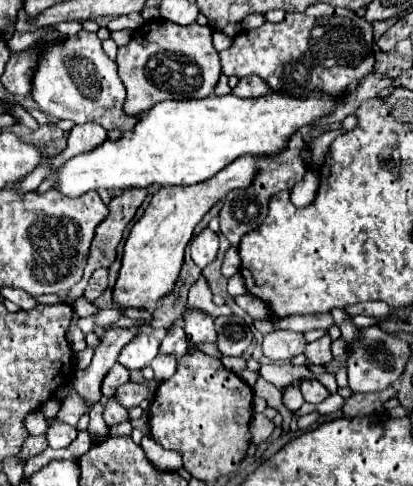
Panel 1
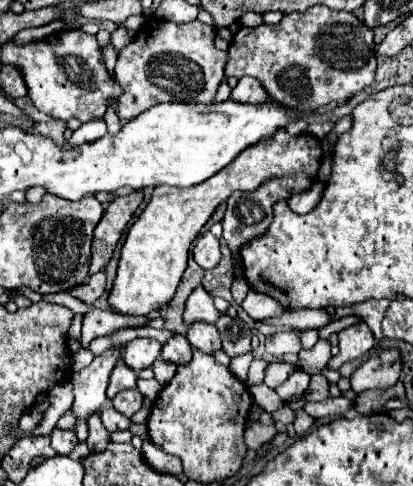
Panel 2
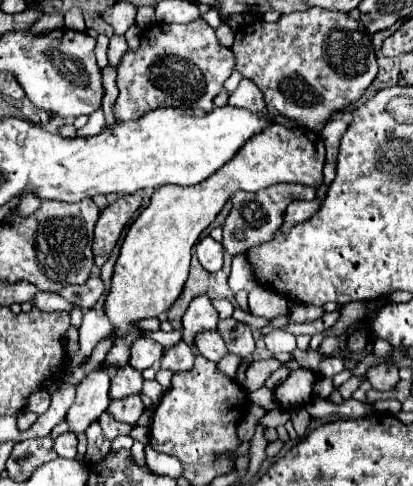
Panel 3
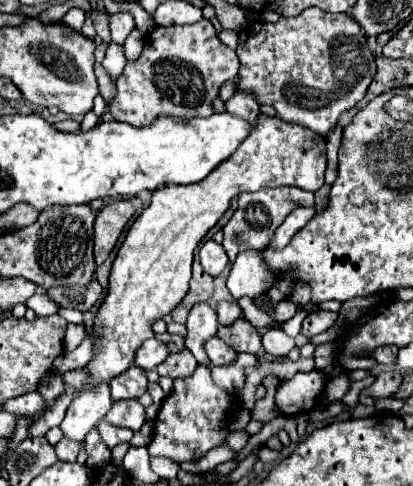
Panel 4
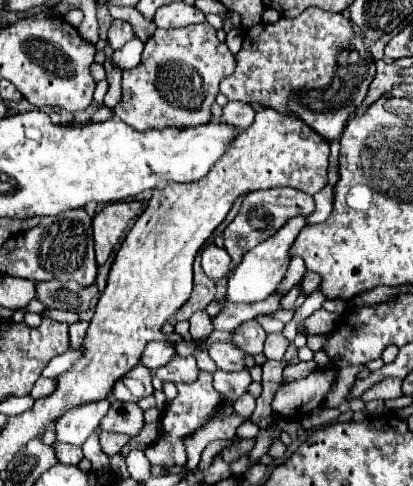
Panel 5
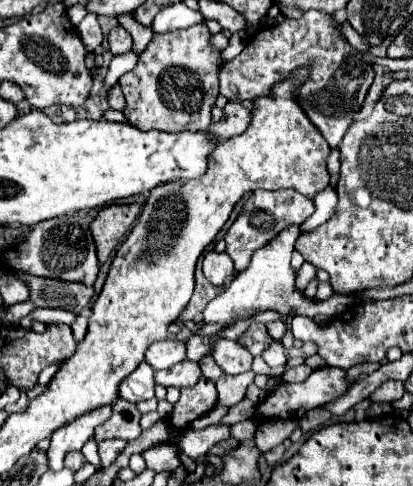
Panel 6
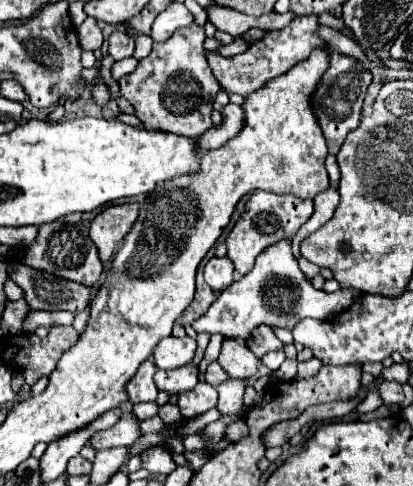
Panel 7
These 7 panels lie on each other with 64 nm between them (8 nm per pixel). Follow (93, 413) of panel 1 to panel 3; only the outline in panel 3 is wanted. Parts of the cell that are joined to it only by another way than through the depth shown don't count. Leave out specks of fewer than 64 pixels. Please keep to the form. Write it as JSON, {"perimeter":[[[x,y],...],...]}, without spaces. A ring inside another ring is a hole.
{"perimeter":[[[92,422],[88,426],[88,450],[86,450],[86,458],[84,462],[86,464],[92,464],[92,462],[98,462],[102,460],[108,452],[110,452],[110,440],[102,434],[102,428],[98,422]]]}

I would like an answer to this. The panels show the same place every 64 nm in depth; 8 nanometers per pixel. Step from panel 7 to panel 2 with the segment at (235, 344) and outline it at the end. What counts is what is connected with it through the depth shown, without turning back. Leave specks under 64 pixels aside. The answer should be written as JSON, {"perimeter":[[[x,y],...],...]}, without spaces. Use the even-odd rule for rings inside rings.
{"perimeter":[[[192,322],[186,330],[186,338],[194,348],[198,348],[202,352],[212,354],[214,350],[220,350],[220,336],[218,336],[214,324]]]}

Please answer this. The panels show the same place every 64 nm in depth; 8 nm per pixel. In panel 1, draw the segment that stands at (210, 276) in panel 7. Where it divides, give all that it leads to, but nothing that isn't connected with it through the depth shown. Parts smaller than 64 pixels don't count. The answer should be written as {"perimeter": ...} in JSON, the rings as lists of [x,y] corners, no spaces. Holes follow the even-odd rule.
{"perimeter":[[[204,228],[198,236],[190,240],[190,256],[194,264],[200,268],[206,268],[216,258],[216,252],[218,252],[218,236],[210,228]]]}

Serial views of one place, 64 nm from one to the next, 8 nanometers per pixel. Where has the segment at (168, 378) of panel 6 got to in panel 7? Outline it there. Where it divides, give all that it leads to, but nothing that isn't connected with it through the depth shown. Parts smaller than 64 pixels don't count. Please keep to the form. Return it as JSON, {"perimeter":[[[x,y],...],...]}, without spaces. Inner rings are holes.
{"perimeter":[[[186,364],[174,370],[158,370],[154,374],[154,382],[158,390],[166,390],[168,394],[172,392],[186,392],[192,390],[198,384],[198,366],[196,364]]]}

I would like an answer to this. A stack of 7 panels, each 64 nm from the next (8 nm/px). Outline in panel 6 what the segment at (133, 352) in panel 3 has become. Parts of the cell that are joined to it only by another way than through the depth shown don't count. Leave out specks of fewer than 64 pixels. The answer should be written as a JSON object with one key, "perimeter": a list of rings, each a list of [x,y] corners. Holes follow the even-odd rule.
{"perimeter":[[[164,340],[164,342],[156,342],[148,348],[146,352],[146,362],[154,368],[154,370],[166,370],[172,368],[172,364],[178,364],[180,360],[186,358],[186,344],[184,342],[172,342],[172,340]]]}

